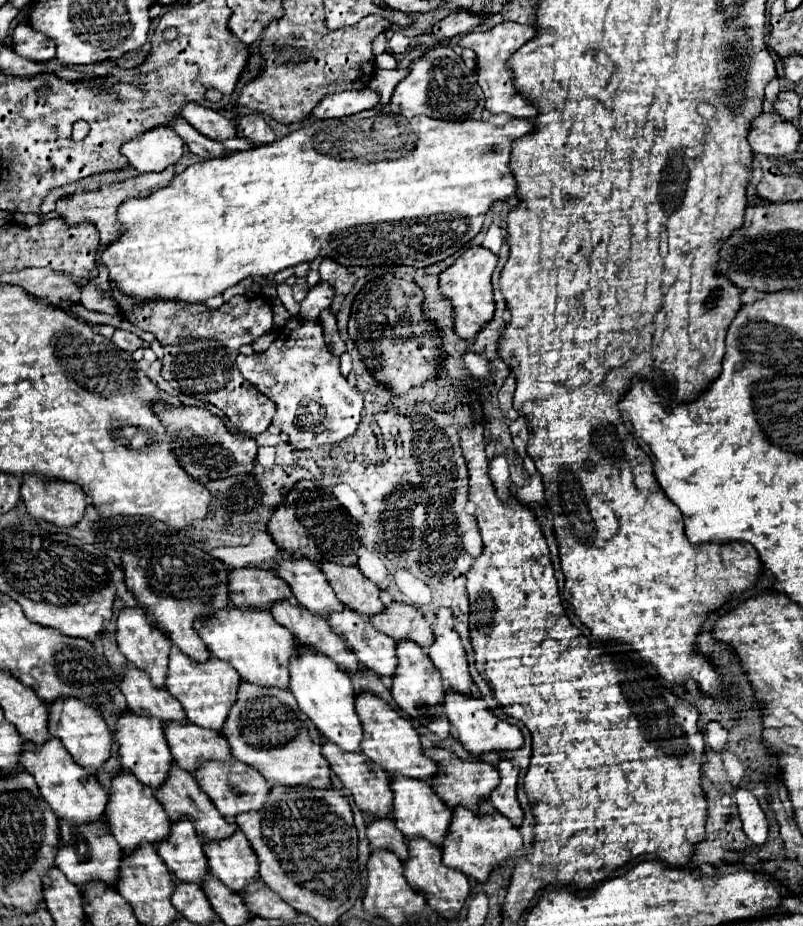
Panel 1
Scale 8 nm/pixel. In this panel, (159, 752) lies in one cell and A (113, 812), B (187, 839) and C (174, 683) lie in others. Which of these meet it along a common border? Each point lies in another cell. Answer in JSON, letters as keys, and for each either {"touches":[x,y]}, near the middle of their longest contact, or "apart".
{"A":{"touches":[137,778]},"B":"apart","C":"apart"}

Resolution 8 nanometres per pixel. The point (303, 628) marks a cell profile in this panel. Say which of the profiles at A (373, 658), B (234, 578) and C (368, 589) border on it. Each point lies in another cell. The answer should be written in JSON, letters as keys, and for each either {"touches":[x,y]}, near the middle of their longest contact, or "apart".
{"A":{"touches":[342,640]},"B":{"touches":[280,600]},"C":"apart"}

